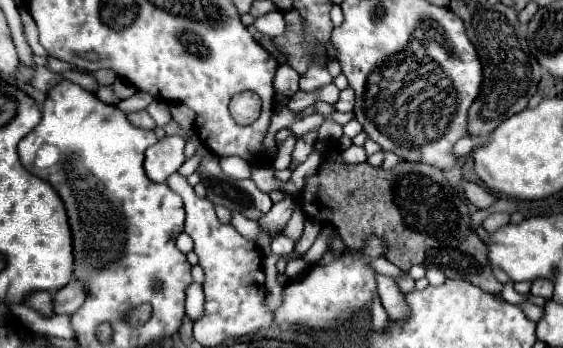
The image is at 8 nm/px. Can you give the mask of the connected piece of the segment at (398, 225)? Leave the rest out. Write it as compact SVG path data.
M332 145L332 149L326 153L326 159L318 167L318 171L306 177L306 183L304 183L304 189L298 201L308 219L318 221L320 225L332 225L340 233L348 249L364 247L370 235L382 237L384 243L388 245L386 259L398 265L402 271L408 271L414 263L420 263L426 269L434 267L434 269L444 271L446 277L468 279L470 283L482 287L488 293L502 291L502 283L496 281L488 265L488 259L486 259L488 249L470 227L468 203L462 191L456 193L440 169L426 165L426 163L400 161L394 169L386 171L382 167L372 167L370 163L358 163L358 165L338 163L334 161L336 153L340 151L336 151L336 147Z

